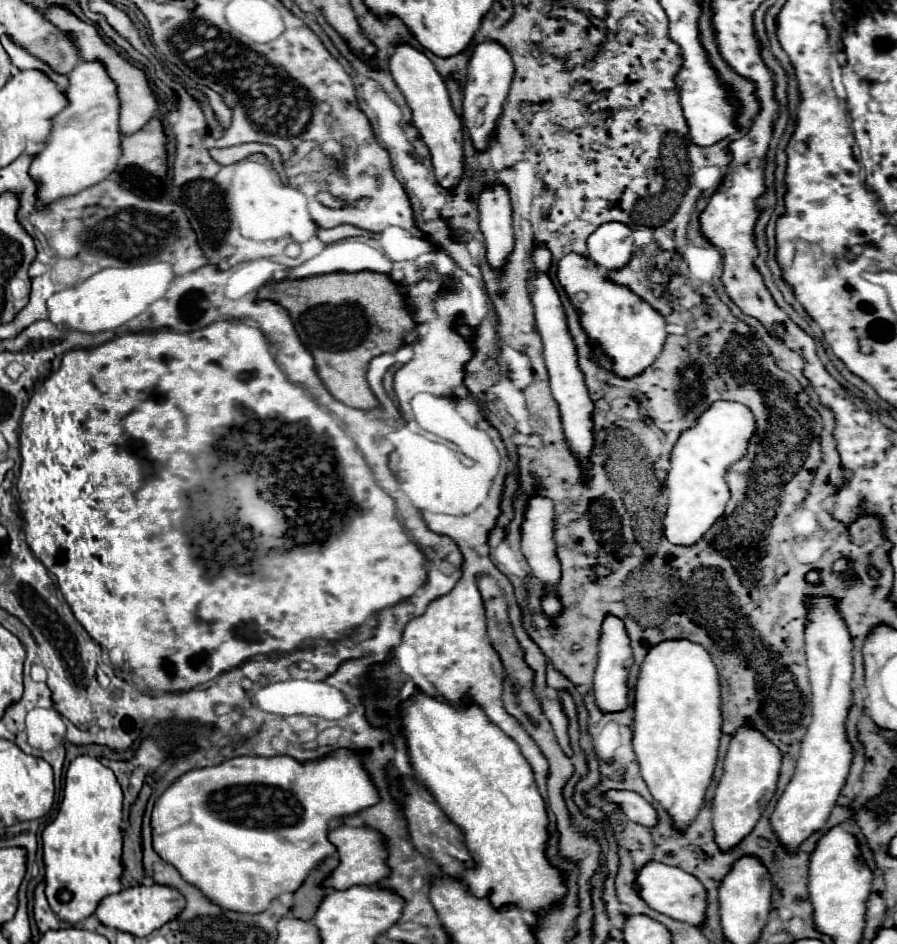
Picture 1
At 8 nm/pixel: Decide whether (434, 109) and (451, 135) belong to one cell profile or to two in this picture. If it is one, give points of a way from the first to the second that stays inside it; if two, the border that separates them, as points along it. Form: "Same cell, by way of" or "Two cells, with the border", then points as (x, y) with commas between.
Same cell, by way of (446, 119)

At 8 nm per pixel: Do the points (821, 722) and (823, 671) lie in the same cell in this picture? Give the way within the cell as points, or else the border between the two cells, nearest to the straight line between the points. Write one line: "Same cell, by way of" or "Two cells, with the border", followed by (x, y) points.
Same cell, by way of (821, 697)

